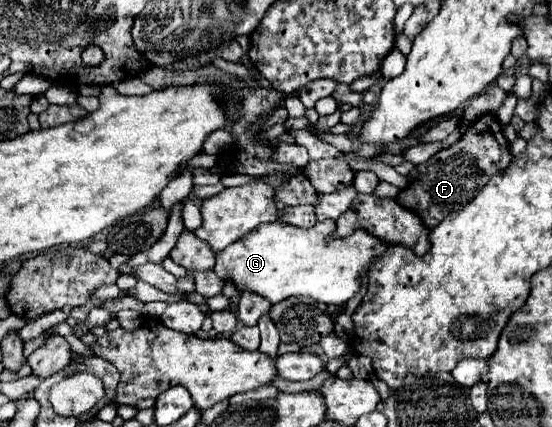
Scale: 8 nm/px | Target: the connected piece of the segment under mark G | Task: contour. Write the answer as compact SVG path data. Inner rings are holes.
M317 221L311 229L293 227L289 223L269 223L261 225L249 237L243 237L229 249L217 253L217 263L213 271L221 279L233 279L235 285L251 289L253 293L265 297L273 305L287 297L313 297L325 305L341 305L355 297L361 289L361 281L367 275L371 261L383 253L389 245L377 241L371 233L357 229L357 233L333 239L327 243L327 237L333 235L335 221Z

